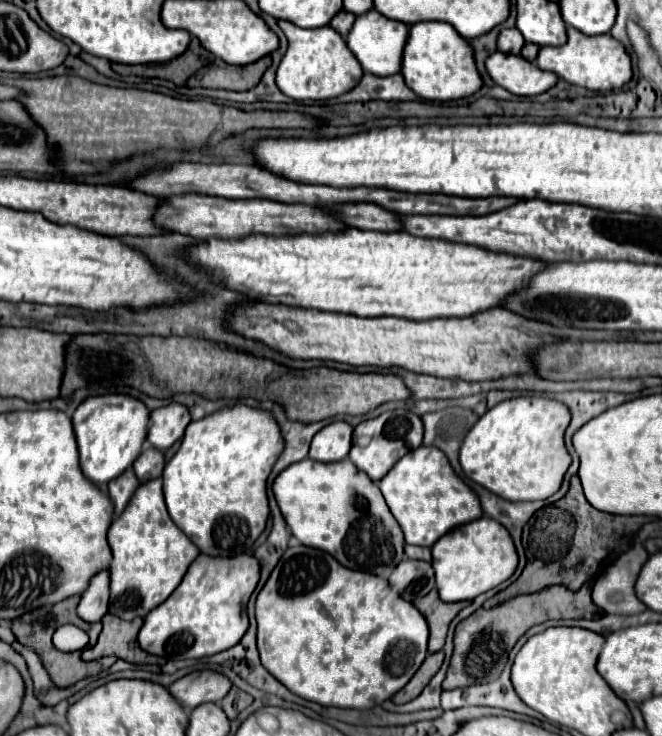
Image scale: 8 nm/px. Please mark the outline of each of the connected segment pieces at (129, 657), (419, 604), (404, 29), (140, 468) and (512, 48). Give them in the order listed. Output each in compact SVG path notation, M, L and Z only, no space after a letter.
M114 615L102 617L102 633L98 643L90 649L82 649L82 661L94 661L106 655L116 655L128 663L156 663L154 655L148 655L138 645L138 631L142 627L142 619L122 621Z
M432 589L426 597L420 597L418 601L414 601L414 607L426 617L428 627L430 627L428 653L436 653L444 647L444 639L446 639L450 621L466 605L470 605L470 603L444 603L444 601L440 601L436 589Z
M370 9L356 17L354 29L350 29L346 37L348 49L354 53L358 63L366 73L374 75L386 75L386 73L398 73L402 63L402 49L408 37L408 25L402 25L400 21L390 21L382 17L376 9Z
M144 449L140 453L140 457L134 461L134 473L138 477L140 483L146 483L146 481L152 481L156 477L162 475L162 469L164 469L164 455L158 451L158 449Z
M502 29L500 31L500 35L498 35L498 49L502 53L518 55L522 45L524 45L524 37L522 37L522 33L518 33L518 29Z

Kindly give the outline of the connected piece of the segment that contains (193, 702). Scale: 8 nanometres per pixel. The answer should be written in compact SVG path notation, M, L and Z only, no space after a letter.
M194 671L170 685L172 697L184 707L198 707L202 703L220 703L230 691L232 683L216 671Z

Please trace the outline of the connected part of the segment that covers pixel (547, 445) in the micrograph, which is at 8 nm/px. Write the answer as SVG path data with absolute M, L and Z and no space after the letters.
M516 397L498 403L478 423L466 433L466 439L460 447L460 465L468 479L490 489L506 501L538 501L552 497L564 479L564 473L570 465L570 455L564 447L564 431L570 423L570 411L566 405L546 399L546 397Z

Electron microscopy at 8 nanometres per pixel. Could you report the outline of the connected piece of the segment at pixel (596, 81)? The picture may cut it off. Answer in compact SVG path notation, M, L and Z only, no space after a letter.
M568 27L568 41L560 47L542 47L536 65L542 67L544 71L556 73L560 79L590 89L590 91L612 91L622 85L626 85L632 79L632 65L630 57L624 51L622 43L616 41L614 37L606 35L594 35L588 37L574 27Z

